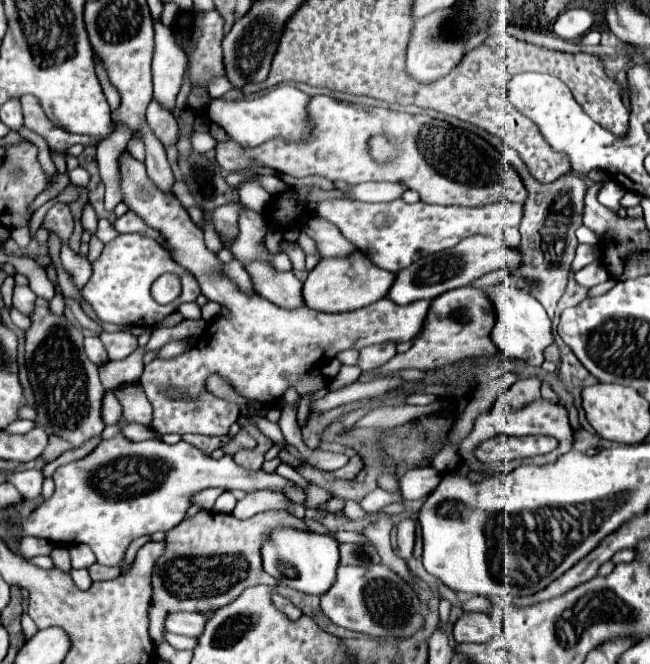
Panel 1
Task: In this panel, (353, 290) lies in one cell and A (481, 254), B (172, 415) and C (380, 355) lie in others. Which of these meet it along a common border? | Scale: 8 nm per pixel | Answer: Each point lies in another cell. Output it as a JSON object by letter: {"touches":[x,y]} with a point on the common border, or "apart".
{"A":{"touches":[390,284]},"B":{"touches":[343,311]},"C":"apart"}

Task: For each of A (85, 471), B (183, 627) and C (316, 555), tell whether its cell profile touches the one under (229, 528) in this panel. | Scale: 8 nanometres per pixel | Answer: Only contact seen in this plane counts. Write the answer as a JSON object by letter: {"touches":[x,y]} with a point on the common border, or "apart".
{"A":{"touches":[176,525]},"B":{"touches":[180,611]},"C":{"touches":[266,540]}}

